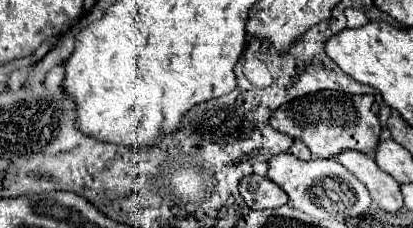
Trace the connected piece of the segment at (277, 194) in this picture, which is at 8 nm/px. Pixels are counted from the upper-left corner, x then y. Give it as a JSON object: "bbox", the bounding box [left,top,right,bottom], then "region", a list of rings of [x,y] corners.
{"bbox":[239,174,289,210],"region":[[[249,174],[239,182],[239,192],[245,200],[245,204],[253,210],[261,208],[279,208],[289,202],[287,194],[269,178]]]}

